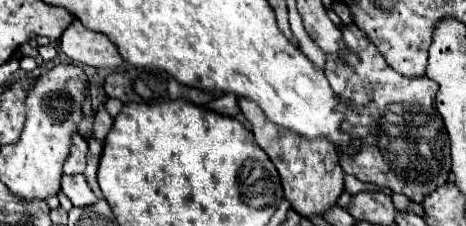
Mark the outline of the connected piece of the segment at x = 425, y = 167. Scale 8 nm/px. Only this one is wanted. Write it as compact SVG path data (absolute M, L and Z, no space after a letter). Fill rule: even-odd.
M342 26L342 42L348 48L348 64L342 64L338 56L326 58L326 78L340 98L352 100L352 110L342 102L338 110L346 114L342 122L344 130L362 138L362 146L356 154L340 156L340 164L346 174L354 174L362 182L372 182L408 196L414 202L422 202L426 194L446 184L450 178L450 146L442 118L434 112L434 98L438 84L430 78L404 78L388 66L374 42L358 30L358 26Z

